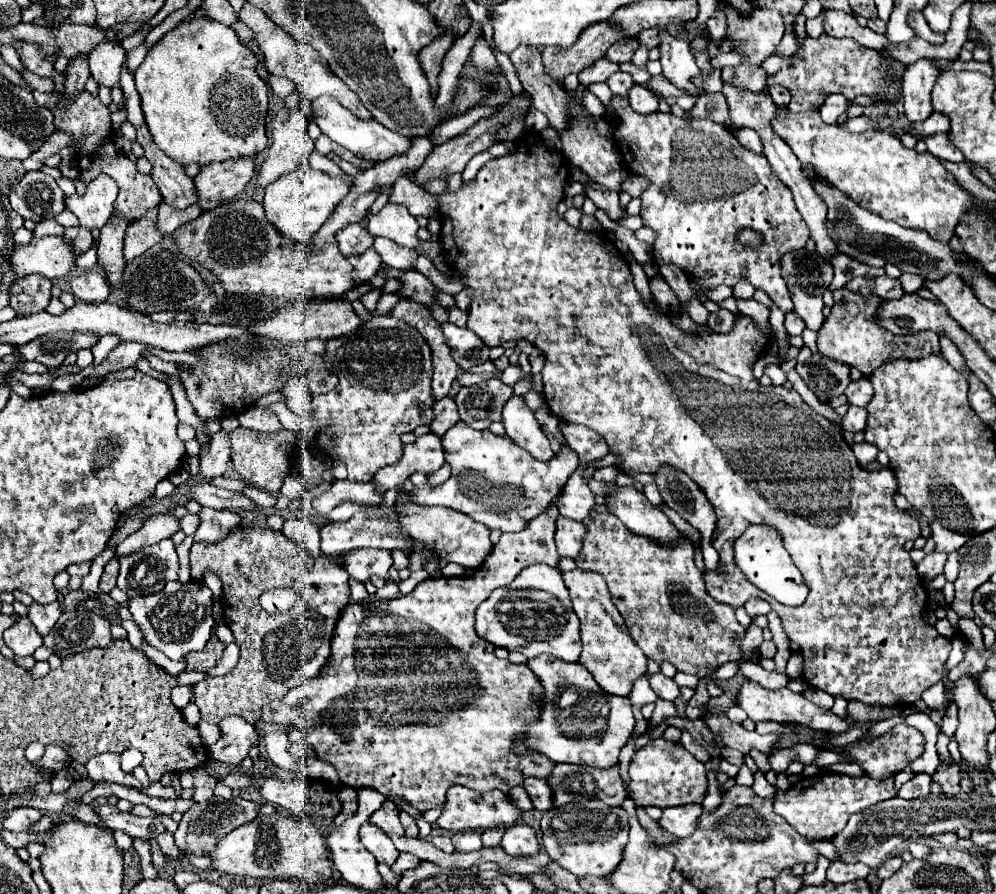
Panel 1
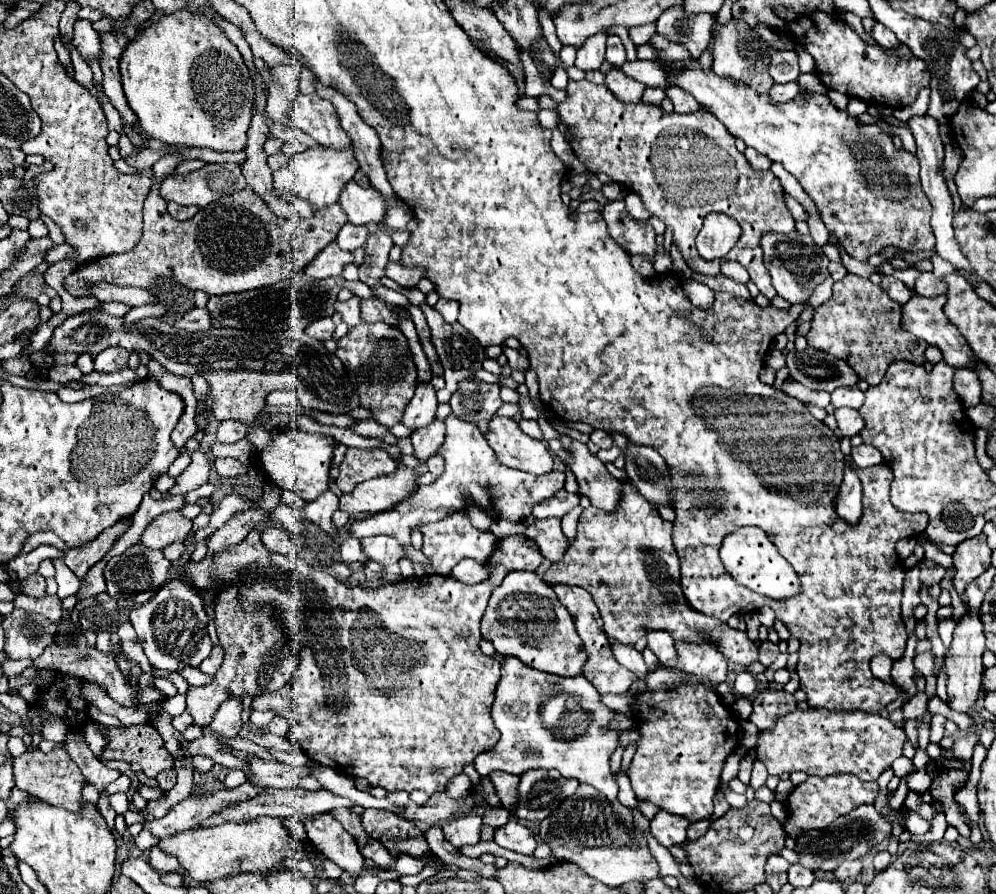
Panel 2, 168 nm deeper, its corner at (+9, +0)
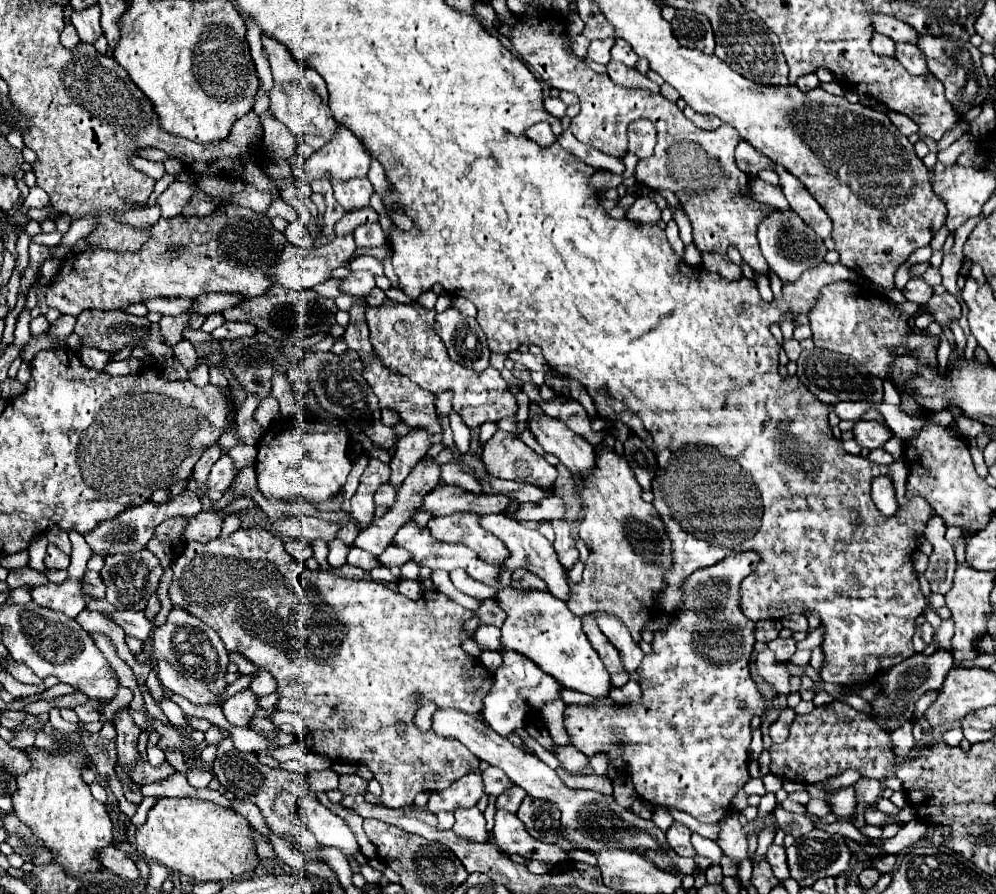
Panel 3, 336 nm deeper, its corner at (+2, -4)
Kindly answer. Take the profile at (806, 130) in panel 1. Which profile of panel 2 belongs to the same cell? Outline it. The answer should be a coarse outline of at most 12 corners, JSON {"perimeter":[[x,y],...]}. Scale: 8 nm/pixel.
{"perimeter":[[653,35],[669,83],[781,163],[851,257],[933,251],[917,155],[829,97],[773,103]]}

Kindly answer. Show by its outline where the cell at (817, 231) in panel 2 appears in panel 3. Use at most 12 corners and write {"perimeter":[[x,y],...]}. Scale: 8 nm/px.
{"perimeter":[[782,165],[772,169],[790,207],[816,235],[830,237],[832,221],[800,179]]}

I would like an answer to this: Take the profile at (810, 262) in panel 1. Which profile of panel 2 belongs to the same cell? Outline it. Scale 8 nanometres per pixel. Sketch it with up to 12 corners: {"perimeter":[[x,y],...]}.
{"perimeter":[[763,235],[765,267],[791,305],[807,303],[829,259],[809,235]]}

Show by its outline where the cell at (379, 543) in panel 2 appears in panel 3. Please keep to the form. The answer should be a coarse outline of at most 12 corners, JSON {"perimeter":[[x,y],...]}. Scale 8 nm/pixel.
{"perimeter":[[416,521],[398,529],[394,545],[430,569],[464,569],[502,589],[502,565],[482,561],[464,545],[440,543]]}

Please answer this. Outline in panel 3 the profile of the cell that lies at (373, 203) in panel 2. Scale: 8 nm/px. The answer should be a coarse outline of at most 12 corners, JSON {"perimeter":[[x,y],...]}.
{"perimeter":[[364,179],[330,181],[346,209],[366,207],[374,193]]}

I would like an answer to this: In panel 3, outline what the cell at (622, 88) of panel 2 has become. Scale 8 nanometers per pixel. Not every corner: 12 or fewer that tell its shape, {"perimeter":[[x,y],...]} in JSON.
{"perimeter":[[618,61],[606,65],[606,75],[622,87],[642,87],[660,93],[660,86],[636,67]]}

